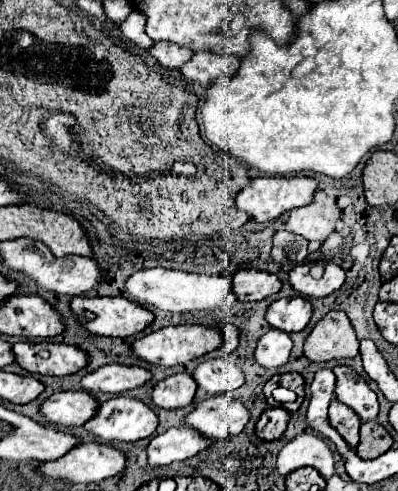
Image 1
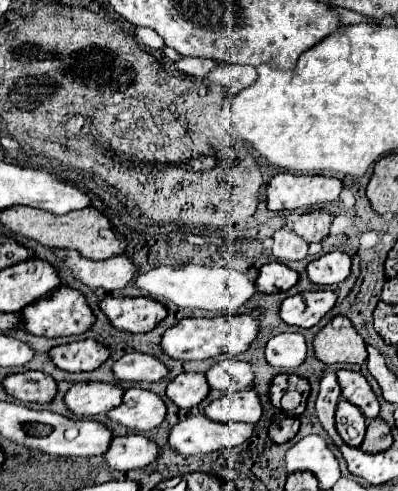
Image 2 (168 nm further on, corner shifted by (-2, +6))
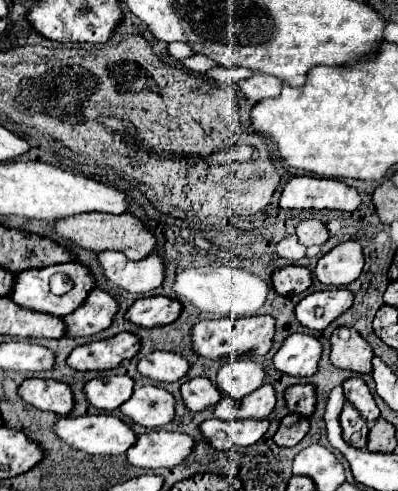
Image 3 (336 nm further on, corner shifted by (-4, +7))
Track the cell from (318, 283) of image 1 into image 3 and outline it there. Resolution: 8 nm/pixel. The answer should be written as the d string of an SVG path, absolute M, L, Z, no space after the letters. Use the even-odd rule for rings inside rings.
M345 242L319 258L315 276L321 284L341 286L359 278L363 268L363 252L357 242Z

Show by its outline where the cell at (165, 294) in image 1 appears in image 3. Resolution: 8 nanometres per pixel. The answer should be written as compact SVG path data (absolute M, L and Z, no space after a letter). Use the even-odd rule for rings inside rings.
M217 266L217 268L187 268L177 272L173 280L173 292L177 296L187 298L193 306L197 306L203 312L211 312L217 316L231 316L243 318L243 316L255 316L257 310L263 306L269 286L263 278L249 274L243 268L229 268L229 266Z

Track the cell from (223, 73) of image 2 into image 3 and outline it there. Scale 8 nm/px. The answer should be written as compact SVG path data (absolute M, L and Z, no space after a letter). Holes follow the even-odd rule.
M255 72L249 80L241 80L239 82L239 90L247 96L247 100L251 100L253 104L263 100L263 98L271 98L271 96L279 96L281 92L281 80L271 76L271 74L263 74L263 72Z

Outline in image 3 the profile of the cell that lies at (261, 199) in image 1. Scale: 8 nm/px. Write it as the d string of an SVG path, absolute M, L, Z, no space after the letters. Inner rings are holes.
M291 176L285 184L279 208L305 208L305 210L357 210L361 198L355 188L329 178Z

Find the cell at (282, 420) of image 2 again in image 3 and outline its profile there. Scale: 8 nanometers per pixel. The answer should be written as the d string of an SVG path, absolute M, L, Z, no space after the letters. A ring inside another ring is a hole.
M287 414L281 424L279 430L275 432L275 444L277 446L295 446L309 430L309 422L303 416L295 416L295 414Z

